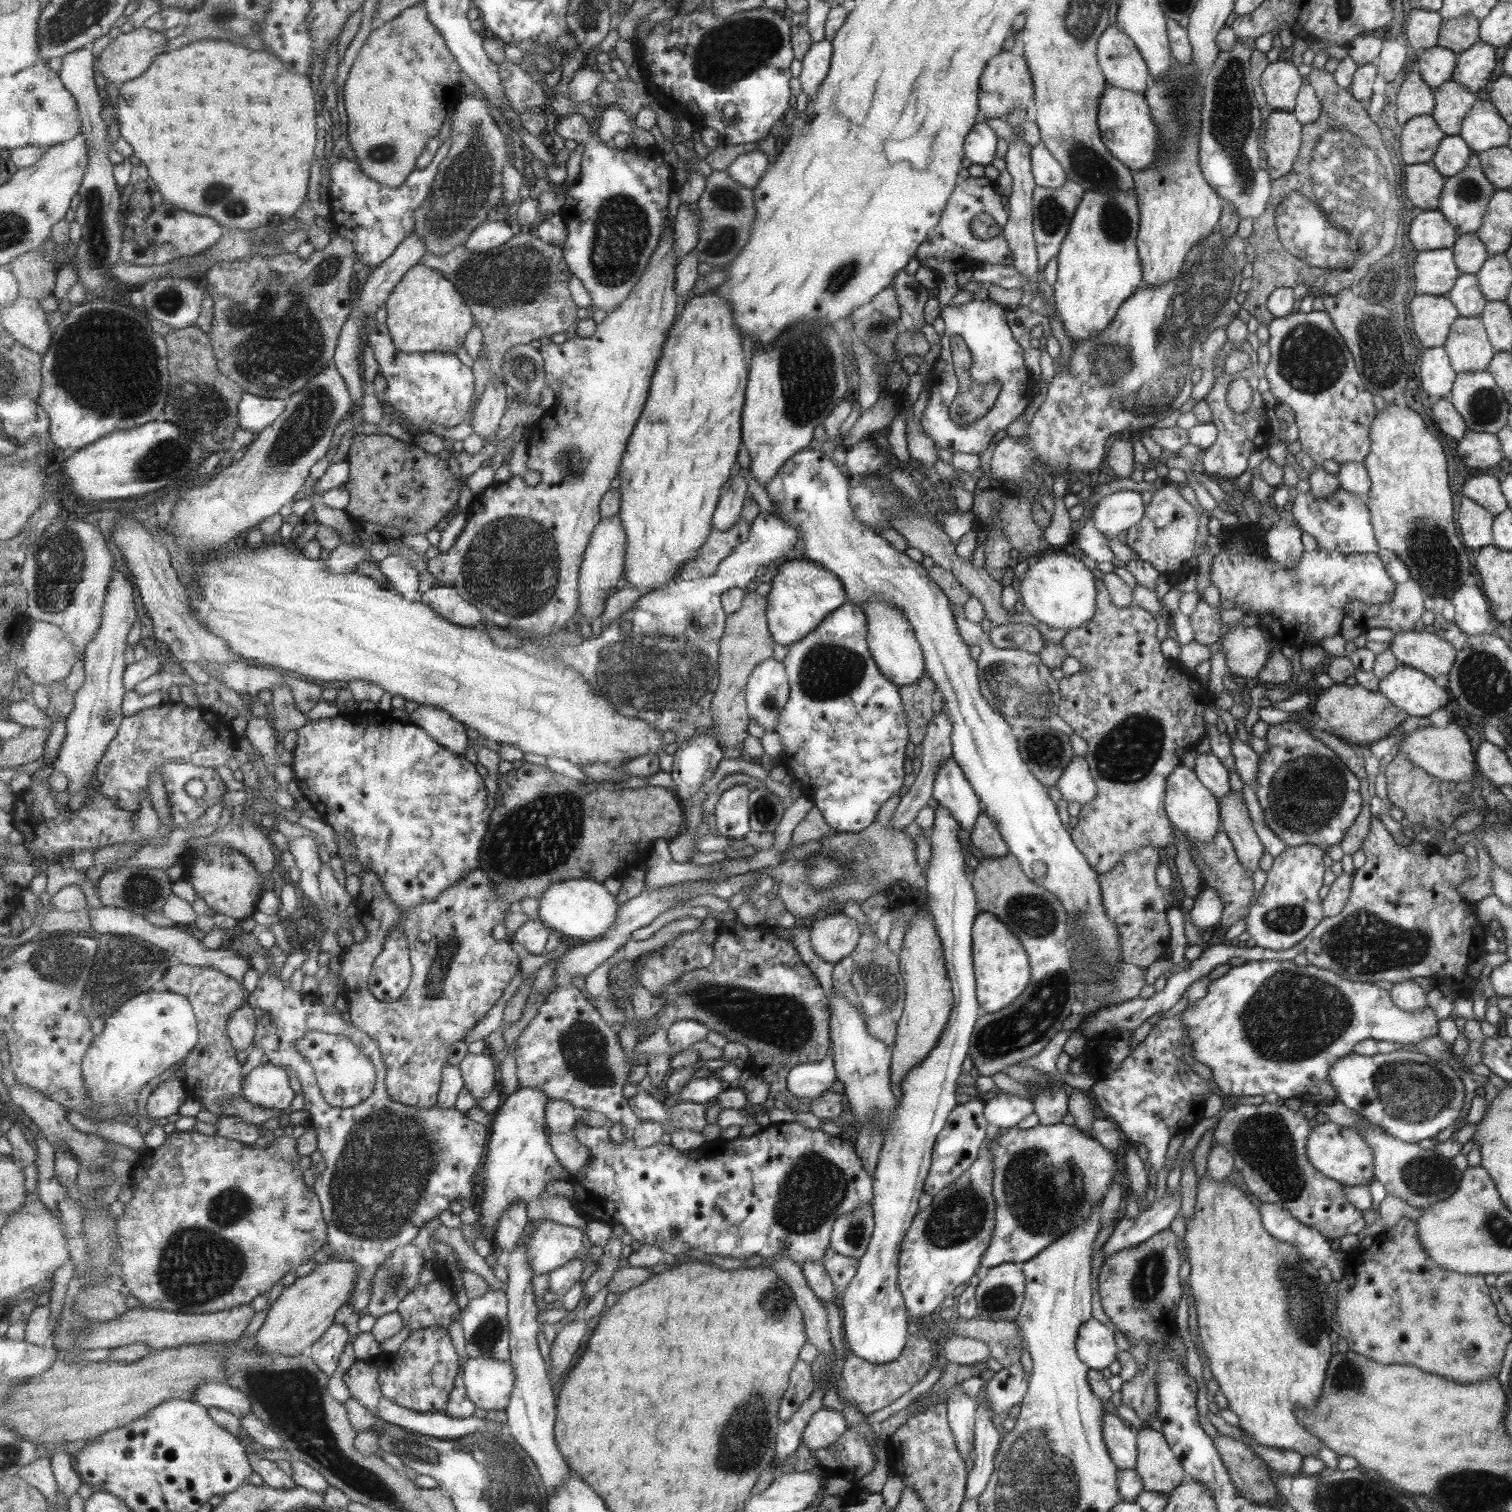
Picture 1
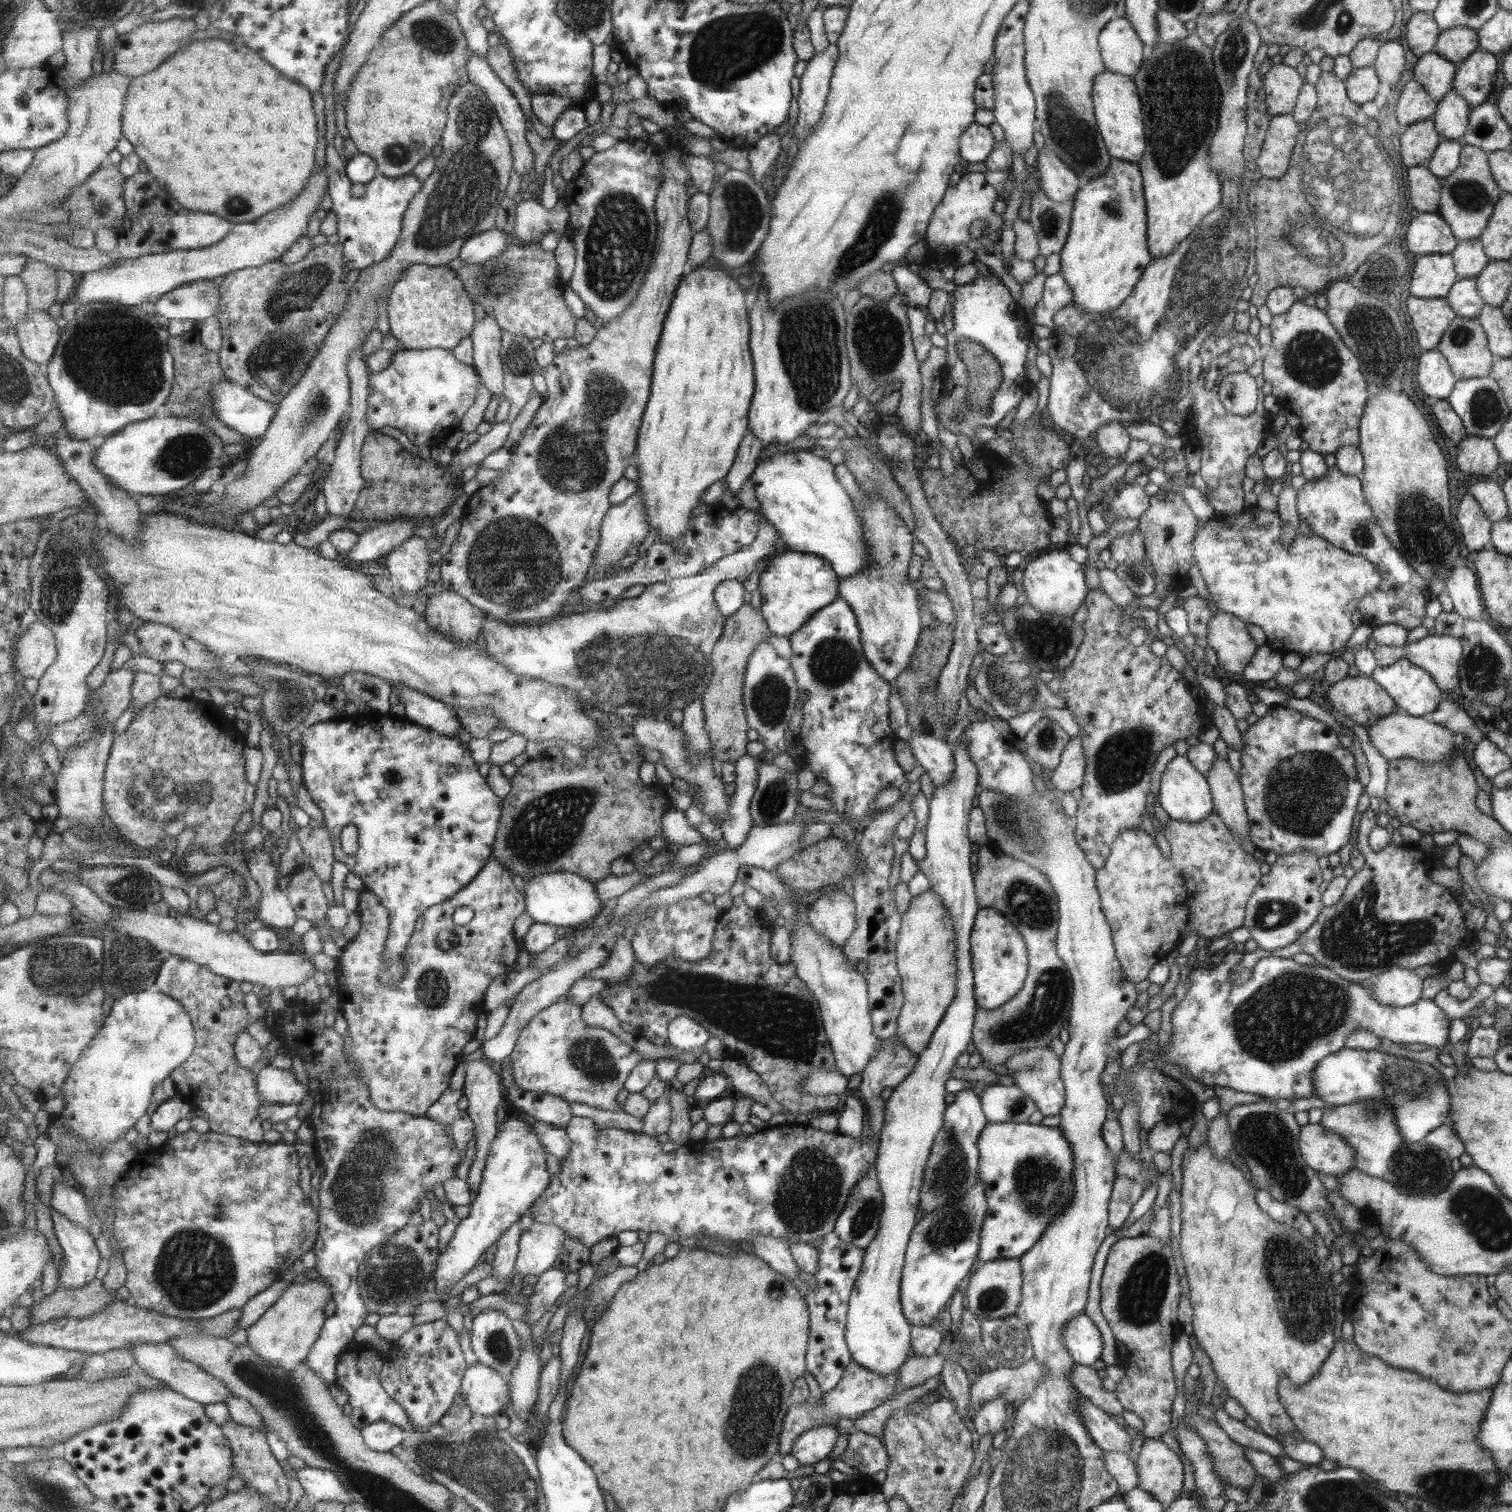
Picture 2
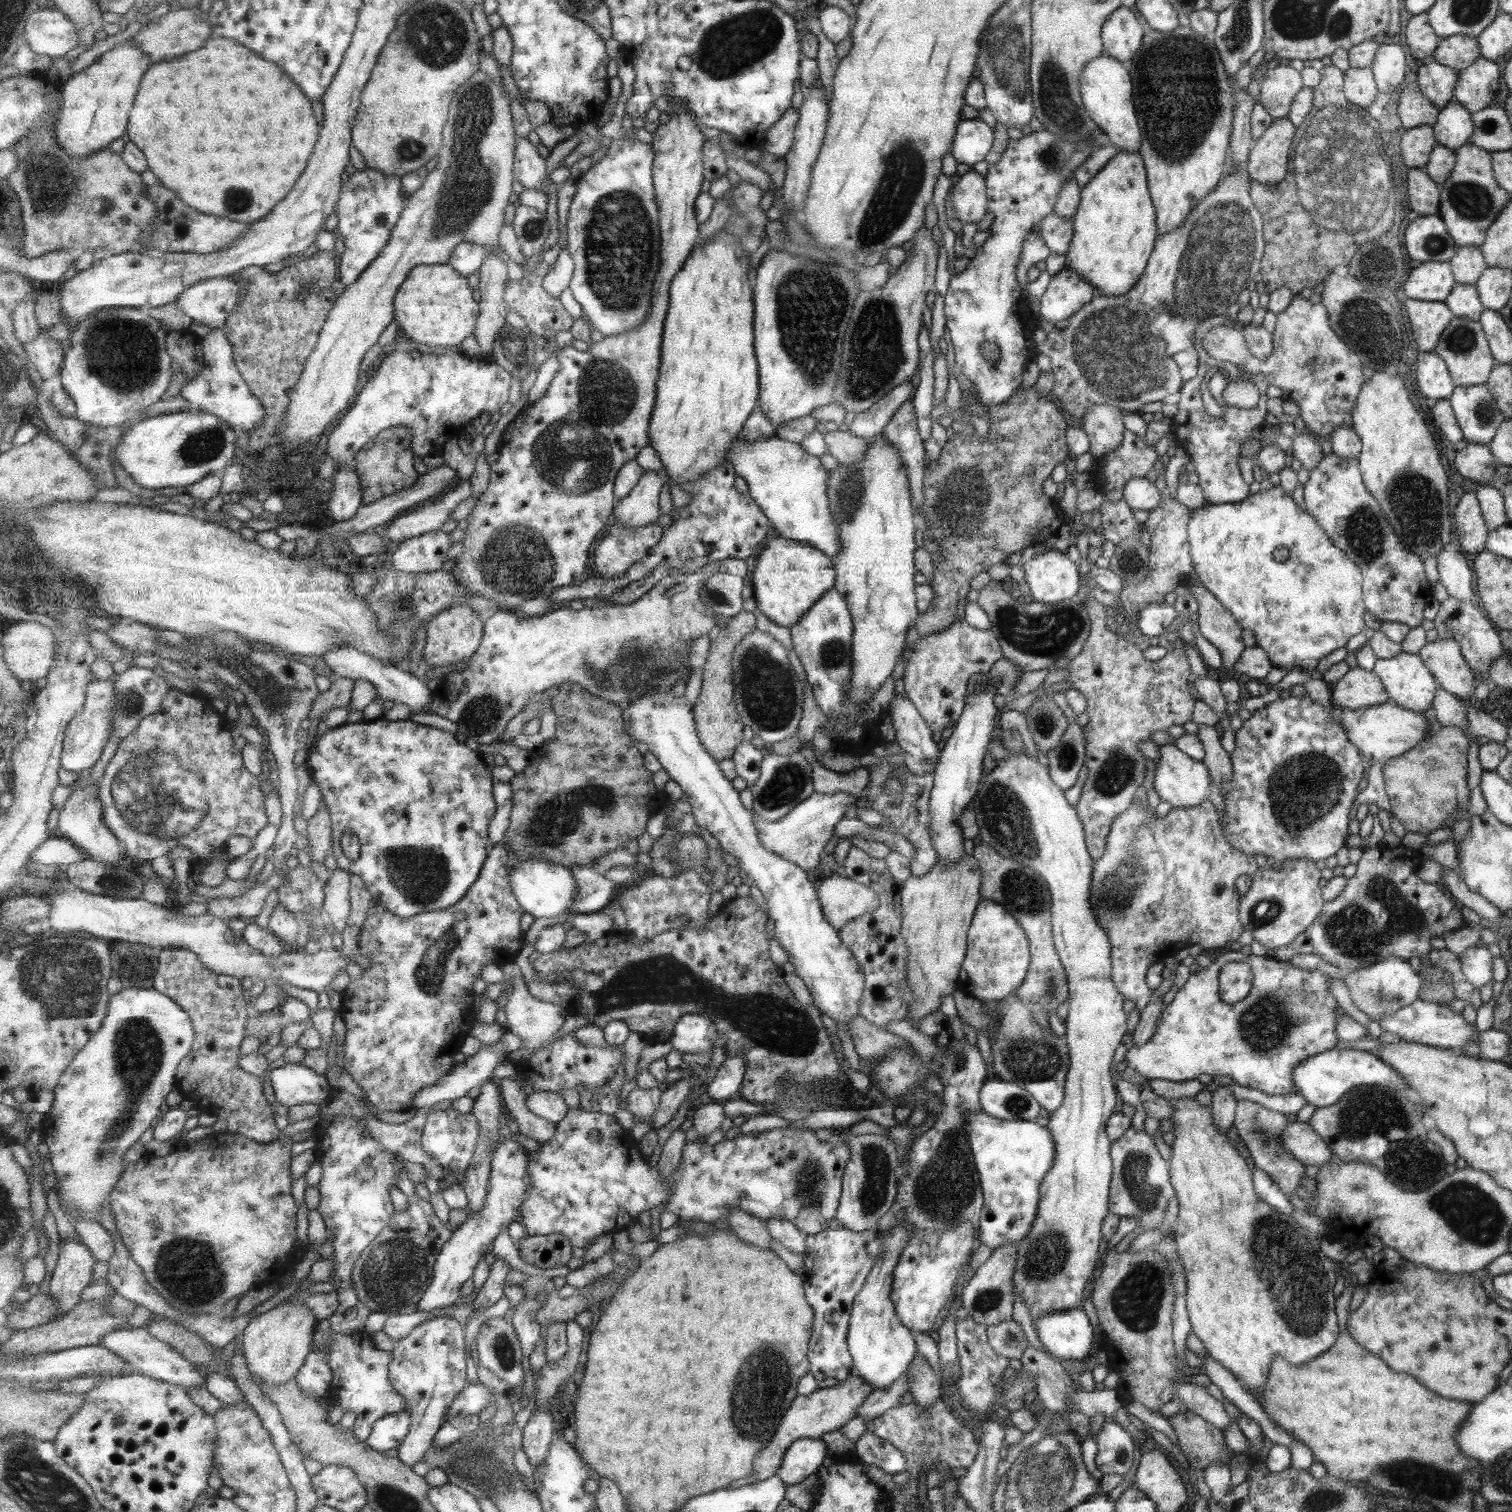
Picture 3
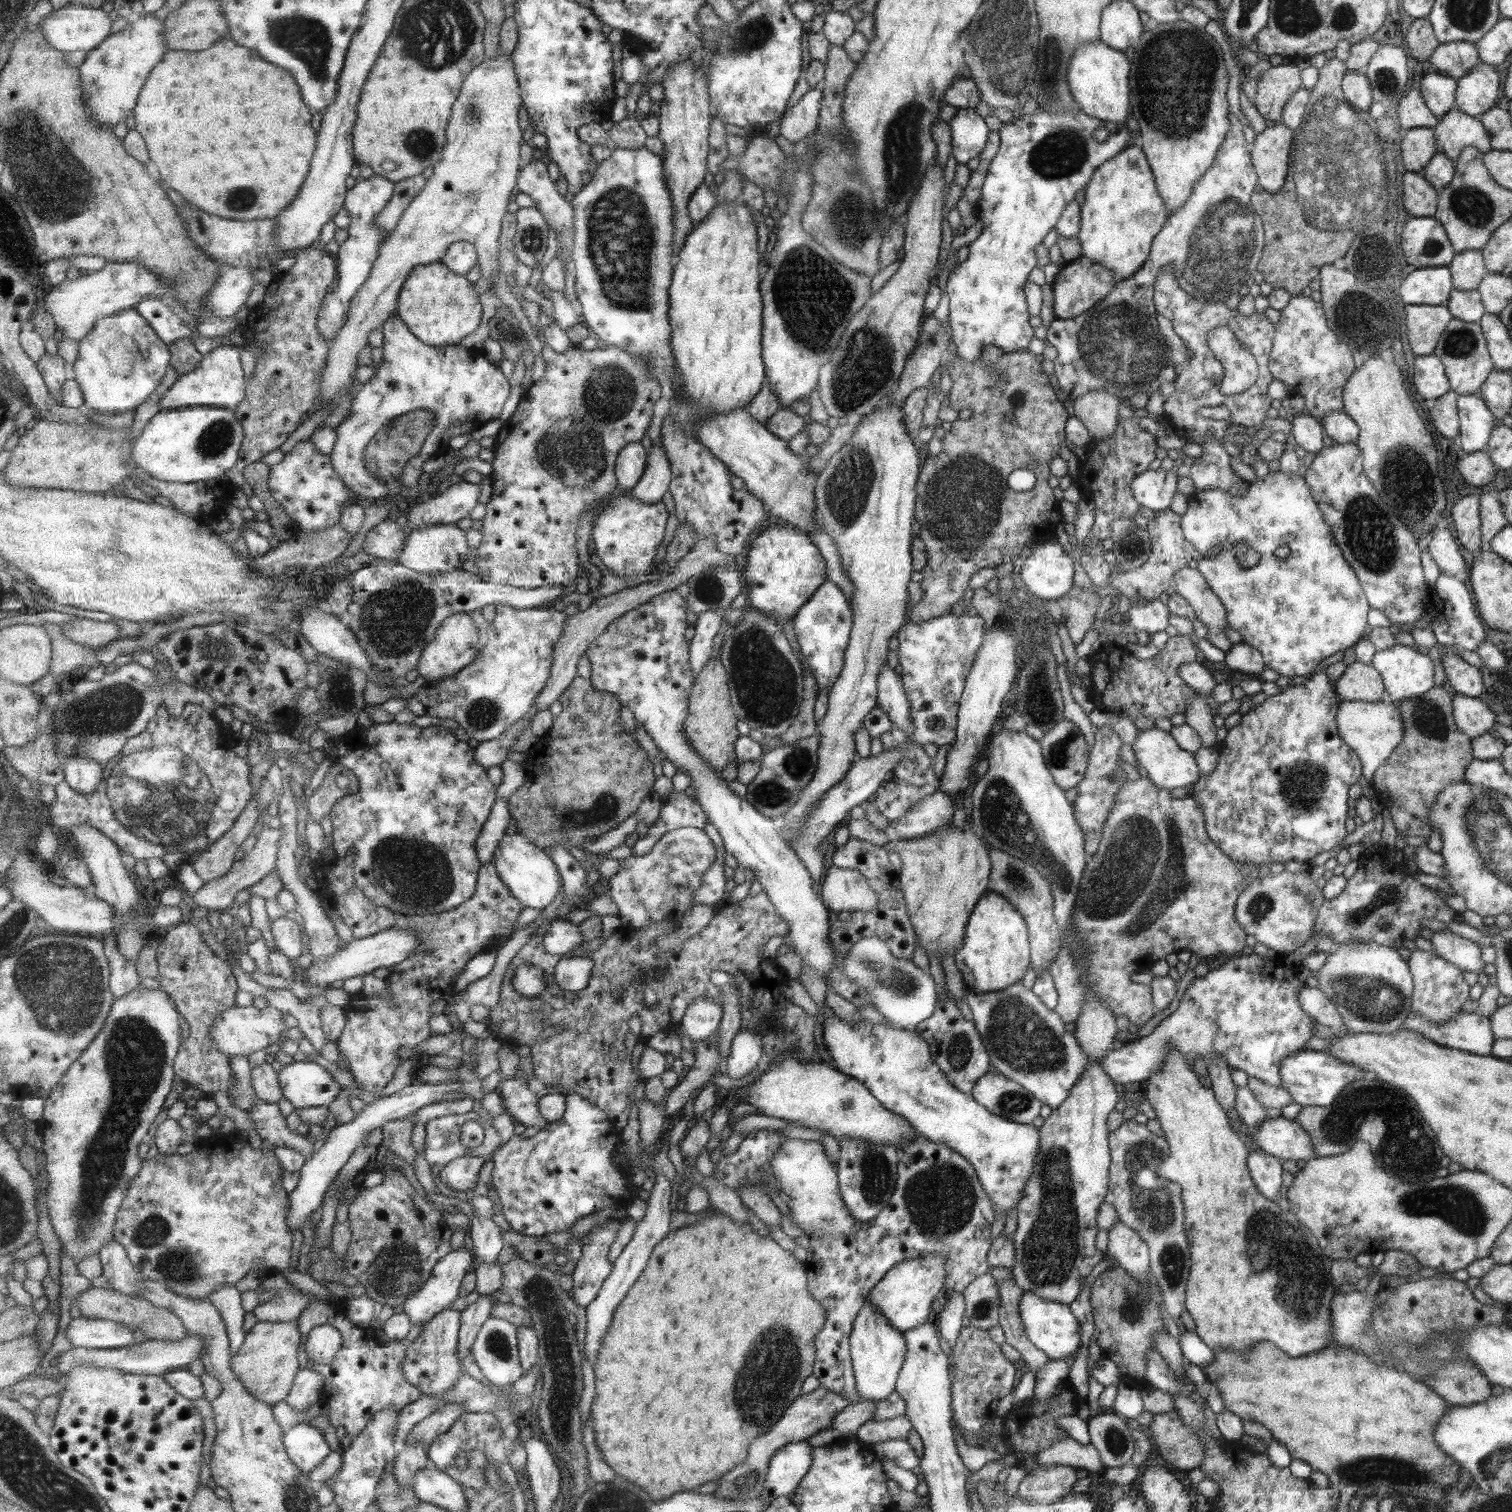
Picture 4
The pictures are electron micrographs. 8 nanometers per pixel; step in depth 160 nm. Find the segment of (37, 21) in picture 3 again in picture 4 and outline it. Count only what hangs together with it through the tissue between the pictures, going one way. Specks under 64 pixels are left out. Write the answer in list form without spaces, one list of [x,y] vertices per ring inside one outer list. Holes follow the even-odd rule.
[[[73,3],[57,11],[51,11],[41,23],[50,45],[64,53],[77,52],[77,50],[85,50],[88,53],[95,50],[112,35],[111,28],[113,28],[113,20],[109,18],[109,12],[99,7]]]

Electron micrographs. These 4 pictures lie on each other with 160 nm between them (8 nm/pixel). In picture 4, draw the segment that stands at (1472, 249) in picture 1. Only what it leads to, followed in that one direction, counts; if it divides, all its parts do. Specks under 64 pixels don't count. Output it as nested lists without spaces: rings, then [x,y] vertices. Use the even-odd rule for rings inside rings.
[[[1477,250],[1456,252],[1449,269],[1454,290],[1475,290],[1488,273],[1485,260]]]

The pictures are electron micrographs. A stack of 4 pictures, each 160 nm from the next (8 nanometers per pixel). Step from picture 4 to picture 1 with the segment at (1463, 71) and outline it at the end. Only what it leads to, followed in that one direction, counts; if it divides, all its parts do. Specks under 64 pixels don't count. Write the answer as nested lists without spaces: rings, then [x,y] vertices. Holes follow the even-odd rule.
[[[1455,17],[1442,20],[1438,30],[1438,46],[1452,50],[1456,55],[1469,49],[1478,40],[1479,20],[1473,17]]]

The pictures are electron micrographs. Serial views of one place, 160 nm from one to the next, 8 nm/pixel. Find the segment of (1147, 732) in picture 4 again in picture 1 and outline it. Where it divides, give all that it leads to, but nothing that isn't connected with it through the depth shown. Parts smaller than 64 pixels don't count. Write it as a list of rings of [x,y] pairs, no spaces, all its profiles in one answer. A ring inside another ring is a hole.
[[[1179,763],[1166,778],[1165,814],[1168,821],[1186,836],[1187,839],[1199,844],[1211,842],[1219,829],[1219,803],[1211,790],[1204,787],[1193,769]]]

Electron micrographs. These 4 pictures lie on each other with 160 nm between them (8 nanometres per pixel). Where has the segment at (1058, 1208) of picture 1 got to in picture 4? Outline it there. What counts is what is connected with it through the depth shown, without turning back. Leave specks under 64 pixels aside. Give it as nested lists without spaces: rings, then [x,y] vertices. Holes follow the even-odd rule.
[[[834,1014],[821,1019],[823,1044],[837,1071],[863,1083],[887,1111],[905,1119],[922,1138],[942,1144],[962,1155],[974,1167],[975,1174],[978,1175],[983,1190],[989,1195],[995,1212],[1005,1213],[1011,1207],[1016,1208],[1016,1202],[1022,1197],[1022,1188],[1034,1169],[1034,1160],[1038,1154],[1039,1135],[1032,1124],[1011,1122],[1009,1119],[990,1114],[984,1106],[974,1101],[971,1094],[953,1086],[933,1061],[926,1039],[914,1030],[871,1024],[863,1019],[856,1025],[850,1025]]]

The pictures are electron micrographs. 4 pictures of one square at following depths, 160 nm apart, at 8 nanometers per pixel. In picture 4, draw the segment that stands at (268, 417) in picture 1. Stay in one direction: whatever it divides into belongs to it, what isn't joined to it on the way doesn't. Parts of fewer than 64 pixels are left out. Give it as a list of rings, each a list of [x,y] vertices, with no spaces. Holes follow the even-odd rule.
[[[221,345],[204,356],[199,369],[190,376],[178,377],[176,383],[160,396],[161,411],[171,411],[185,407],[217,407],[234,410],[247,398],[245,372],[241,364],[239,347]]]

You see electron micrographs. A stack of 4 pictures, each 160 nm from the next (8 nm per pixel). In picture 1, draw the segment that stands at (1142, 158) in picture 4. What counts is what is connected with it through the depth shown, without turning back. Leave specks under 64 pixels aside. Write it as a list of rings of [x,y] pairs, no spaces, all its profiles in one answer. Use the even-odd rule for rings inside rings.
[[[1085,191],[1071,219],[1069,232],[1060,245],[1057,259],[1054,288],[1054,307],[1066,335],[1074,347],[1079,341],[1103,330],[1117,312],[1119,305],[1134,294],[1142,282],[1142,263],[1140,262],[1136,239],[1140,210],[1136,191],[1123,191],[1115,194],[1099,194],[1099,191]]]

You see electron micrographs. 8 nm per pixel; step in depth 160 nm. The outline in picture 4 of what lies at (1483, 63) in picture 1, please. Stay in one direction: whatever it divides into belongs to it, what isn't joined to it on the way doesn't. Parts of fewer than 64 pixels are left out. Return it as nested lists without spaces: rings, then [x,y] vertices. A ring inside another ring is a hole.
[[[1479,62],[1466,76],[1456,81],[1458,88],[1454,108],[1477,118],[1493,107],[1499,90],[1499,76],[1493,66]]]

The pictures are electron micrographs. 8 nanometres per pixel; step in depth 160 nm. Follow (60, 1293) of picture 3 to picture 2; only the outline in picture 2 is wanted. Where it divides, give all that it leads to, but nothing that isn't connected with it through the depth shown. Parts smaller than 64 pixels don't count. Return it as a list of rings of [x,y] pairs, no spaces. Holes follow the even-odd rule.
[[[57,1209],[51,1217],[55,1234],[60,1238],[64,1257],[58,1269],[60,1288],[79,1289],[97,1278],[101,1254],[89,1229],[73,1222]]]

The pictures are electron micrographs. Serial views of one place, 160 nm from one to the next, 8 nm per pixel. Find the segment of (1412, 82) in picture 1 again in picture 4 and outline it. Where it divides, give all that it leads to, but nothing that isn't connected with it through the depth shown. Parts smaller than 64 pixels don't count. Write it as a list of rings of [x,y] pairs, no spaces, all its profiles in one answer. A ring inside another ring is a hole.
[[[1409,89],[1404,97],[1397,102],[1396,114],[1401,131],[1410,128],[1432,129],[1439,121],[1431,114],[1425,100],[1421,100],[1421,97],[1419,91]]]

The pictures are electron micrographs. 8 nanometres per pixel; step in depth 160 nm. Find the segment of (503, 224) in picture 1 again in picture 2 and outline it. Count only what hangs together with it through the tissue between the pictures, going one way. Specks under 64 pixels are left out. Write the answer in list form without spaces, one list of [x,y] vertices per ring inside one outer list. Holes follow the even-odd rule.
[[[495,227],[479,236],[470,238],[460,252],[460,259],[467,264],[483,264],[501,256],[507,249],[508,233]]]

